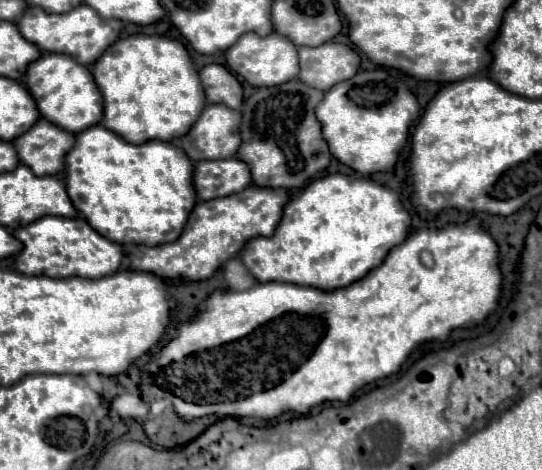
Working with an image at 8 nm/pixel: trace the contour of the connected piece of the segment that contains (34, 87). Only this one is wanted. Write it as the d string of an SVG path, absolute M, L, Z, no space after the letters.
M45 53L35 61L27 73L27 87L37 101L41 115L69 133L81 133L83 129L97 125L103 117L103 97L91 69L63 53Z

